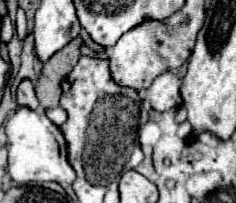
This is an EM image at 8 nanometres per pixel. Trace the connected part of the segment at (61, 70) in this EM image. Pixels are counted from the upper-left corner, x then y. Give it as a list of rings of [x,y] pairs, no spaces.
[[[82,37],[74,39],[70,47],[64,47],[62,51],[58,51],[58,55],[54,55],[54,59],[48,59],[44,63],[42,73],[38,77],[38,85],[36,85],[36,97],[44,109],[58,107],[60,83],[72,71],[74,63],[78,61],[80,45],[82,45]]]

